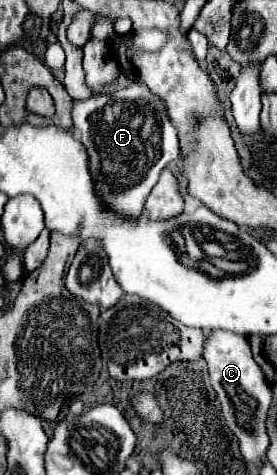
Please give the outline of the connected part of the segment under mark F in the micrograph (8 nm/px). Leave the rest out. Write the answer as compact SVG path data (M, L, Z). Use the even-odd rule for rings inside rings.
M134 82L114 94L96 94L88 100L74 100L72 122L90 154L90 172L94 174L102 202L120 214L140 216L160 172L180 156L178 132L170 126L162 102L150 98L150 90L146 90L142 82Z

